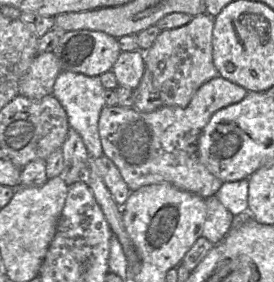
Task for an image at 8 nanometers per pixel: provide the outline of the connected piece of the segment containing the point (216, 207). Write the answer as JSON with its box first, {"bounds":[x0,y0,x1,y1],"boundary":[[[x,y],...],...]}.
{"bounds":[202,196,234,245],"boundary":[[[215,196],[205,198],[207,216],[202,236],[214,245],[220,243],[232,228],[234,215]]]}

